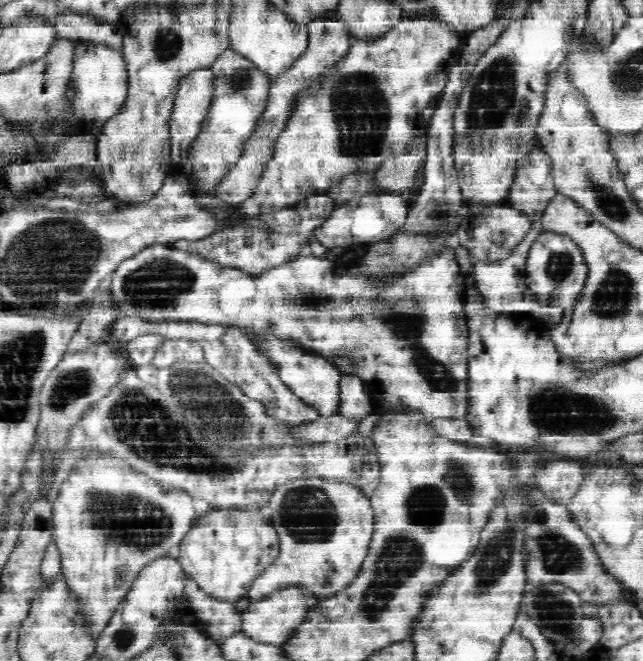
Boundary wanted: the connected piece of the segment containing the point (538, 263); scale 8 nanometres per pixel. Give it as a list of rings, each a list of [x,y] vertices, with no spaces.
[[[543,229],[536,238],[526,265],[527,288],[538,302],[559,306],[563,310],[570,309],[580,298],[589,279],[589,261],[585,259],[585,250],[568,232],[554,232]]]

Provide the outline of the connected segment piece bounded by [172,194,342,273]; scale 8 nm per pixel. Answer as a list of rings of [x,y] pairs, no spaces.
[[[324,194],[307,196],[292,207],[280,208],[274,213],[259,216],[260,221],[272,224],[273,228],[277,229],[276,234],[268,236],[266,231],[258,230],[258,227],[230,227],[204,240],[186,242],[182,239],[172,245],[178,249],[189,249],[190,252],[205,254],[206,257],[213,258],[220,264],[230,264],[246,272],[266,272],[266,269],[290,260],[290,256],[306,251],[310,237],[313,236],[314,226],[322,224],[327,214],[338,204],[342,202],[327,198]]]

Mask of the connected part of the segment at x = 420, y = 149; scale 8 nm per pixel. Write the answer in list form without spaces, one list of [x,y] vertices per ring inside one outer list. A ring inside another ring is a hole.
[[[424,144],[416,146],[408,154],[396,154],[396,156],[392,154],[376,170],[376,178],[386,186],[386,189],[390,188],[391,193],[406,194],[402,190],[406,190],[412,184],[414,174],[420,168],[424,156],[426,156]]]

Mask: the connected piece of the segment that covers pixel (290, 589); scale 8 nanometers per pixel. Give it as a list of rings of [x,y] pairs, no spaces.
[[[299,581],[298,584],[286,584],[284,588],[276,588],[274,592],[268,592],[261,599],[252,600],[248,610],[241,616],[241,630],[254,640],[285,644],[296,635],[301,624],[305,623],[310,614],[320,606],[321,600],[320,593],[313,592],[304,581]]]

